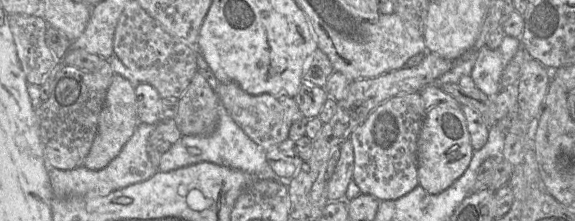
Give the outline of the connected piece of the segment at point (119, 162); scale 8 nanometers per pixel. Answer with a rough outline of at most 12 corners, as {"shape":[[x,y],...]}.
{"shape":[[138,123],[106,167],[49,169],[54,198],[102,197],[152,177]]}

